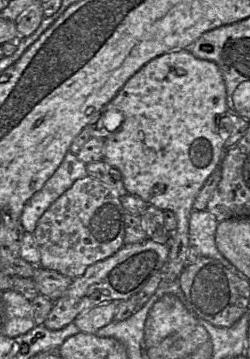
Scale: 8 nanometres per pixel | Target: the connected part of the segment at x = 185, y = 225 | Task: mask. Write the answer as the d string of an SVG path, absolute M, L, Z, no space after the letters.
M188 49L169 52L150 60L141 67L105 106L106 110L123 114L118 130L105 140L104 161L121 173L121 181L128 194L137 196L161 210L173 211L177 228L168 241L169 255L163 266L162 280L175 281L187 266L189 219L193 203L206 179L220 166L225 153L224 132L217 126L217 116L227 110L226 86L219 67L212 61L195 57Z

